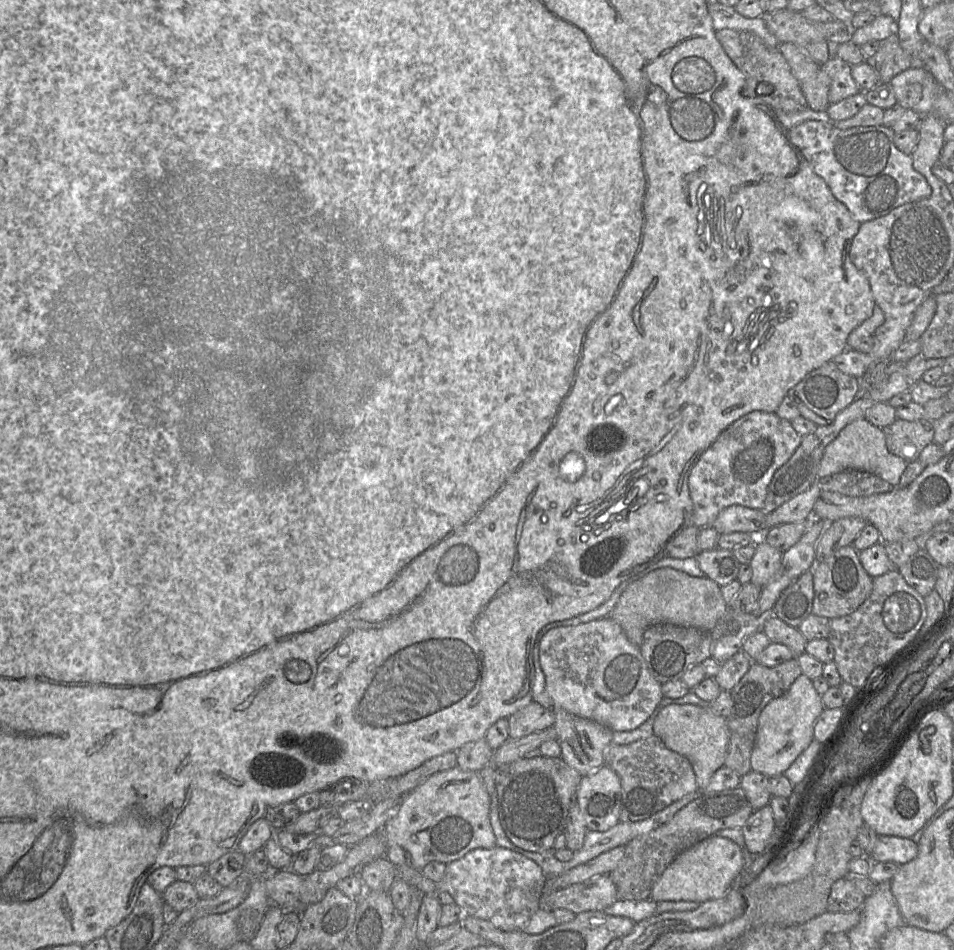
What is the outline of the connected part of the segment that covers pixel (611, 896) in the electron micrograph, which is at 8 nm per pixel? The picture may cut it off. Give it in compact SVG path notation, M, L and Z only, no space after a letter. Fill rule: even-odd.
M609 875L593 876L581 883L558 889L544 899L544 908L568 909L579 914L604 911L618 900L616 886Z

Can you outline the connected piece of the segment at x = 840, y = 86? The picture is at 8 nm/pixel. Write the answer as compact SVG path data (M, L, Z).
M837 55L831 56L821 67L830 78L830 104L837 103L860 91L851 75L852 66Z

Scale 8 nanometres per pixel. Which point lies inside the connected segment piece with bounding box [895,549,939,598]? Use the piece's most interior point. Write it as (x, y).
(920, 571)

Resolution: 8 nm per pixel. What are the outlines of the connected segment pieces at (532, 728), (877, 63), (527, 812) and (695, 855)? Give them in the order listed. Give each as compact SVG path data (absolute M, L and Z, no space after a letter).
M532 701L507 719L509 740L517 740L552 727L555 722L555 714L552 709L545 708Z
M897 33L880 40L876 53L865 61L874 69L880 83L890 83L897 74L913 66L913 59L901 47Z
M561 757L522 758L495 767L499 820L507 838L526 851L553 850L556 837L564 833L570 808L577 802L583 776Z
M710 836L681 852L655 883L651 899L703 903L723 898L733 887L744 866L742 848L730 839Z

